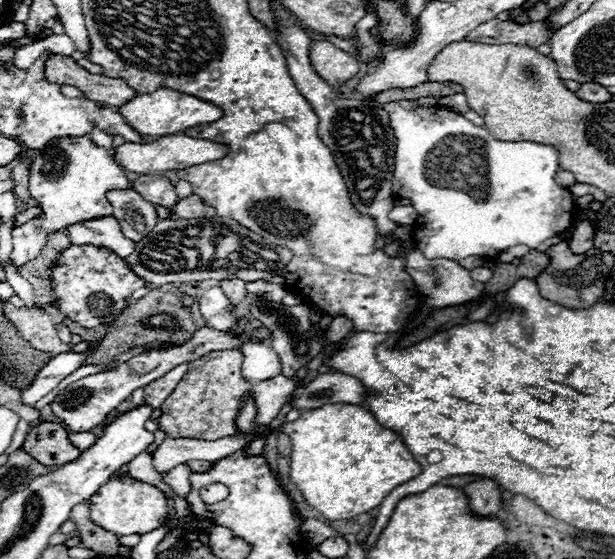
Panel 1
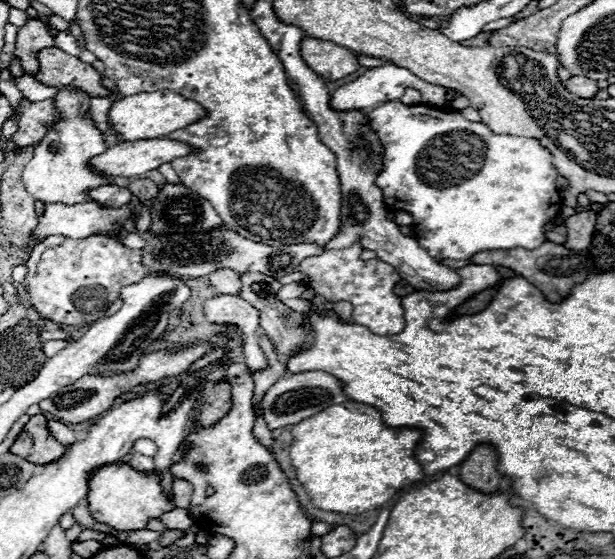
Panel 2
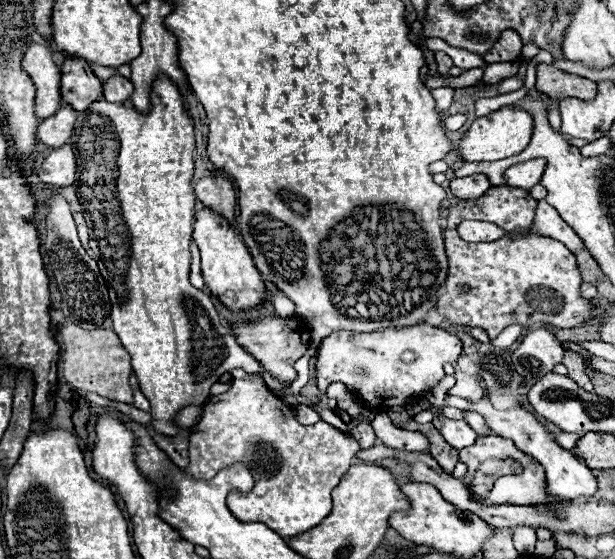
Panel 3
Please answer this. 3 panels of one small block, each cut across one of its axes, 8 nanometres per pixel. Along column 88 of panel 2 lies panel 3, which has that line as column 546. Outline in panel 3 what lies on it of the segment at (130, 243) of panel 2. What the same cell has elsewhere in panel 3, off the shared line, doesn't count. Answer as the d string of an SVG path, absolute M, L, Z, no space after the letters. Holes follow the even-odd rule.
M546 200L538 202L538 210L536 210L536 218L534 218L532 230L536 234L544 234L548 238L554 238L554 240L562 242L574 254L578 254L580 250L584 250L582 238L560 218L560 214L556 212L556 208L550 206Z

